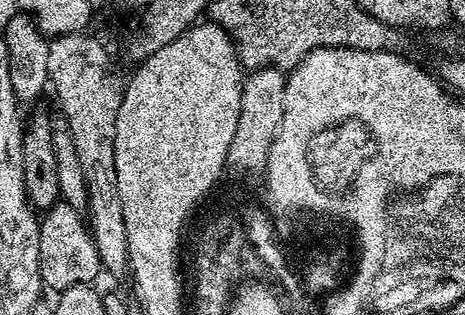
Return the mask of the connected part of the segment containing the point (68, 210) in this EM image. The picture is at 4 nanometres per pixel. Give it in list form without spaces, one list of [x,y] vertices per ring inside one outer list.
[[[58,202],[39,217],[38,262],[40,283],[45,289],[53,288],[59,294],[70,286],[92,284],[96,275],[101,275],[100,255],[85,217],[74,206]]]

